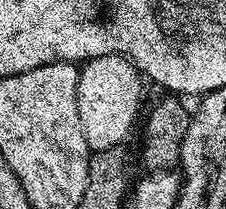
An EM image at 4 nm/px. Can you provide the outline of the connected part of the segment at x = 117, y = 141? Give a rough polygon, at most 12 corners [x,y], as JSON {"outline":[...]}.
{"outline":[[113,53],[78,71],[78,114],[94,153],[139,120],[144,78]]}

